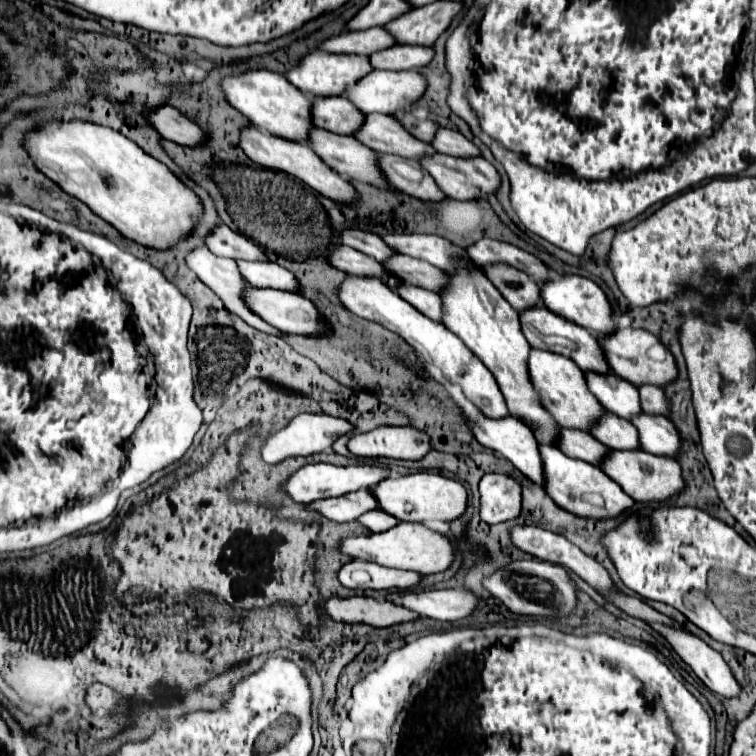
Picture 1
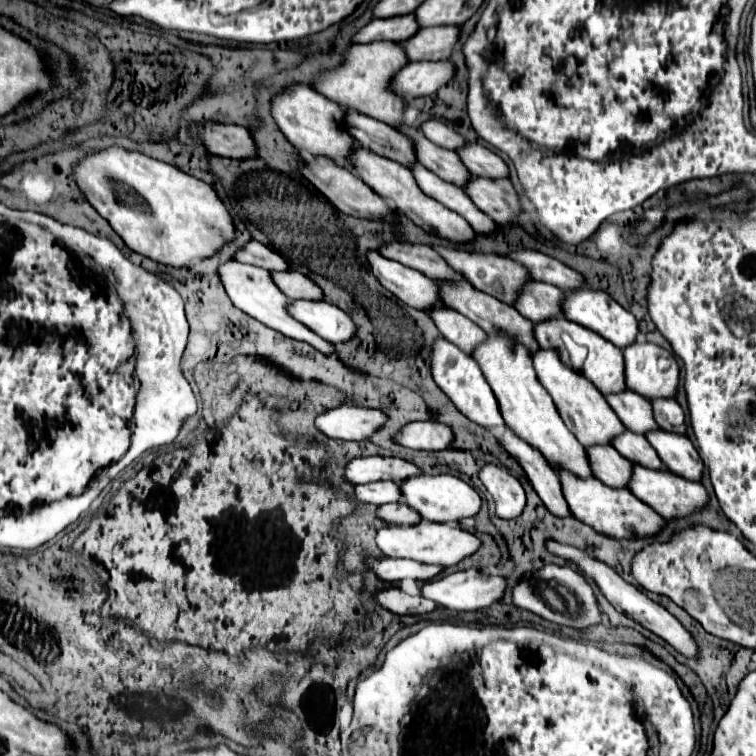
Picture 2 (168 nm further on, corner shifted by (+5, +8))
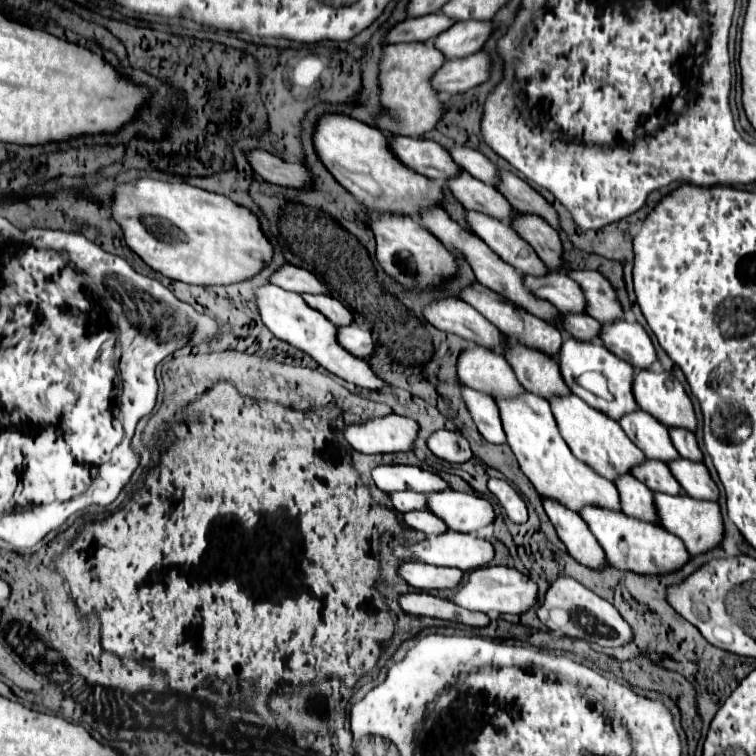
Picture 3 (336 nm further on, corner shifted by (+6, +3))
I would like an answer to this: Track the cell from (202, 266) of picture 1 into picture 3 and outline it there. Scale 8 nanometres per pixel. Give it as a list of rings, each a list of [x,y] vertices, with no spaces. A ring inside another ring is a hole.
[[[268,283],[268,285],[262,285],[254,291],[254,303],[256,303],[256,309],[262,317],[262,323],[272,331],[274,337],[308,353],[312,359],[316,359],[330,373],[342,377],[348,383],[364,387],[364,389],[380,389],[386,385],[378,377],[374,377],[370,365],[364,359],[350,355],[348,351],[344,351],[336,343],[336,325],[332,325],[320,311],[308,307],[300,295],[284,291],[280,287]]]

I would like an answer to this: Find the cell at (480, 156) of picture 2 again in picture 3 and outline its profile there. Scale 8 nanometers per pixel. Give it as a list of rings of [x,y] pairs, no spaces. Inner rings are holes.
[[[500,171],[498,179],[500,181],[496,185],[496,191],[500,191],[514,209],[526,209],[524,213],[540,213],[540,217],[544,217],[554,229],[558,229],[556,211],[526,181],[510,171]]]

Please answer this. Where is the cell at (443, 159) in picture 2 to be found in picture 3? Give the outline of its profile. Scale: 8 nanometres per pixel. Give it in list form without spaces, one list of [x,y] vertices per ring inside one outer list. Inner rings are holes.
[[[468,171],[456,173],[448,181],[448,189],[464,205],[464,209],[476,209],[500,221],[508,221],[508,213],[512,213],[512,205],[492,185],[478,181]]]

